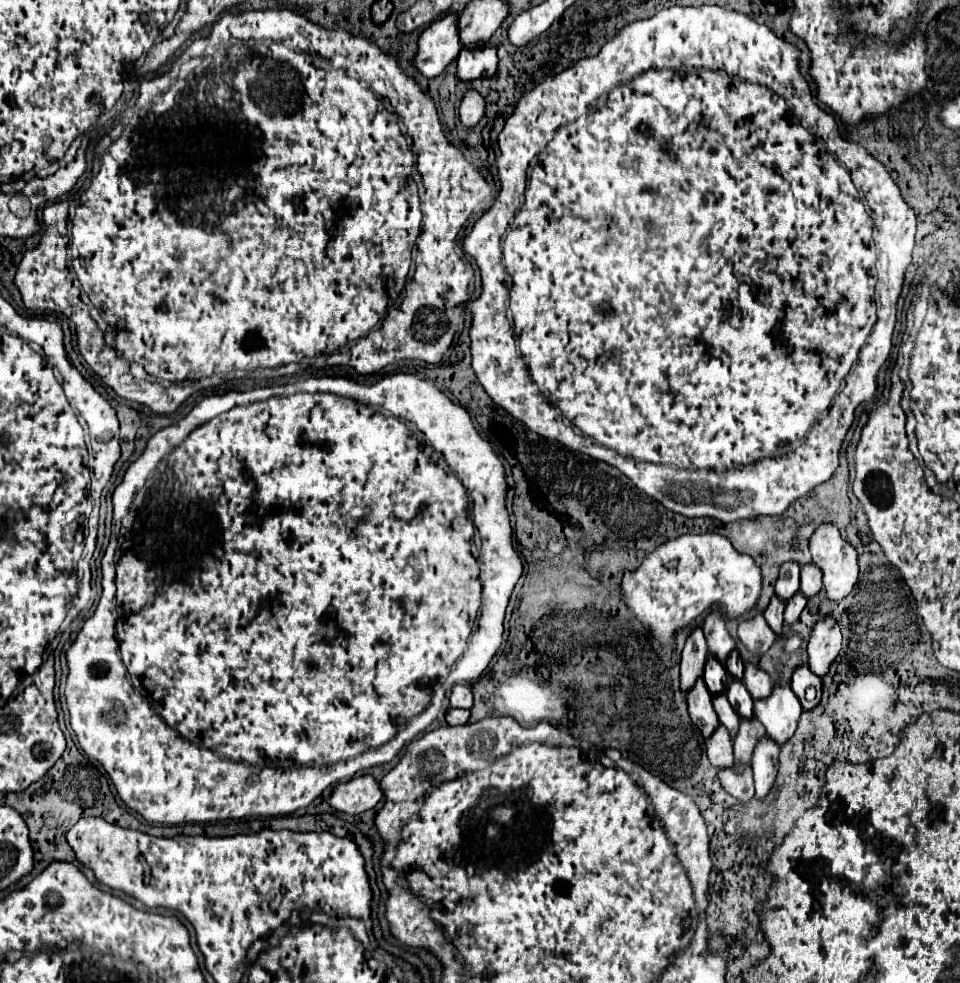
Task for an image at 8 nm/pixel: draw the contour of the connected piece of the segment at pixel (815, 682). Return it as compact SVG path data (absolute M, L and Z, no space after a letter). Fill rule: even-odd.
M806 665L798 667L798 671L792 675L792 691L796 691L796 697L800 699L804 711L812 711L820 703L820 689L822 689L820 677L816 679L816 675ZM810 687L814 687L814 691L816 691L816 697L812 701L806 699L806 691Z

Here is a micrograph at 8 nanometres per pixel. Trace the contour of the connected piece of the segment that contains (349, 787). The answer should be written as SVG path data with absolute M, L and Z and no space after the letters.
M360 775L346 783L340 783L330 797L330 805L336 811L358 815L374 809L382 797L384 791L380 789L380 783L372 775Z

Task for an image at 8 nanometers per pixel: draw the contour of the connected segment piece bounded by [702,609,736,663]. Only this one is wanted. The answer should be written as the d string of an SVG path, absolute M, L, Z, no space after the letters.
M714 609L708 613L702 631L704 631L706 643L708 643L708 653L716 655L716 659L720 659L720 663L724 663L728 659L728 655L736 649L736 643L726 629L726 621L724 621L724 615L720 609Z

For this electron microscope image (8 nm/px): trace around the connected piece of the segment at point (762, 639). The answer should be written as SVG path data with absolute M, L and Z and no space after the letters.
M758 615L750 621L740 623L738 639L754 657L758 657L772 647L772 639L776 639L776 635L770 631L770 627L766 627L764 617Z

